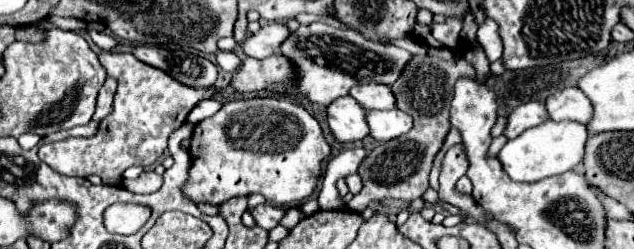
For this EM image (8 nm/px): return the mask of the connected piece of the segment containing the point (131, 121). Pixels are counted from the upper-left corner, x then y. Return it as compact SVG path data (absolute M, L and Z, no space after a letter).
M100 53L100 63L104 65L104 69L108 71L110 77L118 79L118 91L114 97L114 111L98 125L98 133L94 137L68 137L56 143L48 143L42 145L38 155L44 163L48 163L54 171L62 173L62 175L70 175L70 177L88 177L88 175L100 175L102 183L108 186L122 186L122 173L132 167L132 165L140 165L140 167L148 167L152 165L166 149L168 137L172 131L176 131L180 125L184 125L188 113L200 103L206 101L214 95L214 87L210 89L194 89L194 87L186 87L182 83L178 83L176 79L172 79L168 73L150 67L142 61L138 61L134 55L130 53Z

